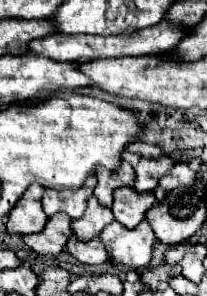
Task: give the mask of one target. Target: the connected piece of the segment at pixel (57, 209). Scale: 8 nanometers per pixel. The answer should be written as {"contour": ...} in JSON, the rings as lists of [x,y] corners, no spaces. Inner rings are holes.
{"contour":[[[89,175],[81,189],[77,191],[51,191],[43,193],[43,211],[51,217],[55,213],[67,213],[71,219],[79,219],[87,209],[87,199],[93,195],[97,185],[95,175]]]}

